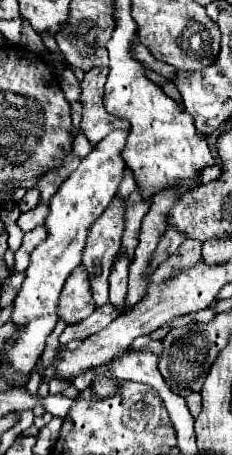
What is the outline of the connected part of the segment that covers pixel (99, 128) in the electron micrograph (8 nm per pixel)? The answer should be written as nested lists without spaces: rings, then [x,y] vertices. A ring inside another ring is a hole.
[[[97,67],[85,73],[81,81],[81,105],[83,105],[83,119],[81,131],[91,145],[97,145],[107,133],[115,129],[127,129],[125,121],[117,121],[117,117],[109,117],[103,107],[103,85],[107,77],[107,67]]]

